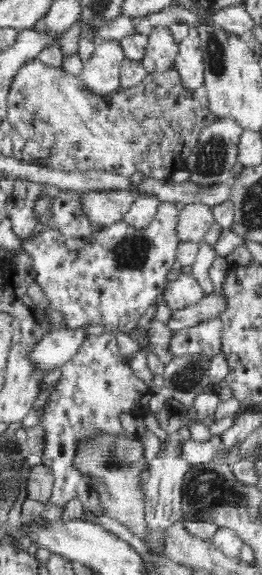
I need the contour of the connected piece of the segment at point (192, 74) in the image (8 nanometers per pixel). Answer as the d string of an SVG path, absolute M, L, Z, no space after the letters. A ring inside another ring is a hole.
M195 26L188 28L188 35L178 42L179 52L174 62L174 68L181 73L183 82L191 89L204 84L205 66L201 50L199 29Z

